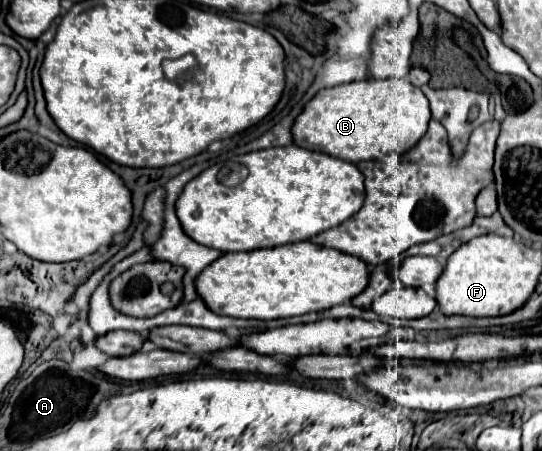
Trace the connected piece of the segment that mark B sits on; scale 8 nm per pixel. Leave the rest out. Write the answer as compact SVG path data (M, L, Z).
M365 79L319 91L295 119L293 137L303 149L359 163L409 151L427 133L429 121L429 99L419 87L405 79Z

